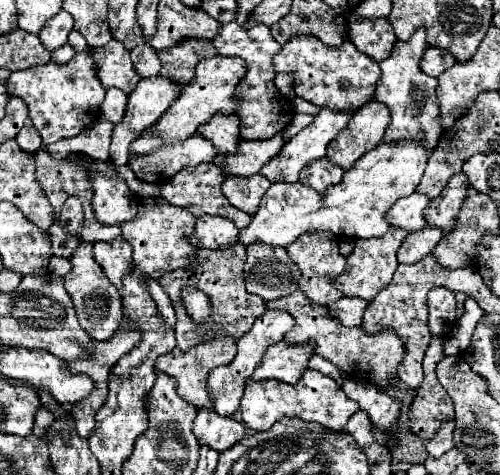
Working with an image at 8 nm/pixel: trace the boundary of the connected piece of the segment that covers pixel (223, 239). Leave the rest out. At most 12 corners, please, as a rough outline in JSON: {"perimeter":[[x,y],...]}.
{"perimeter":[[219,215],[195,219],[191,245],[227,249],[239,229]]}

